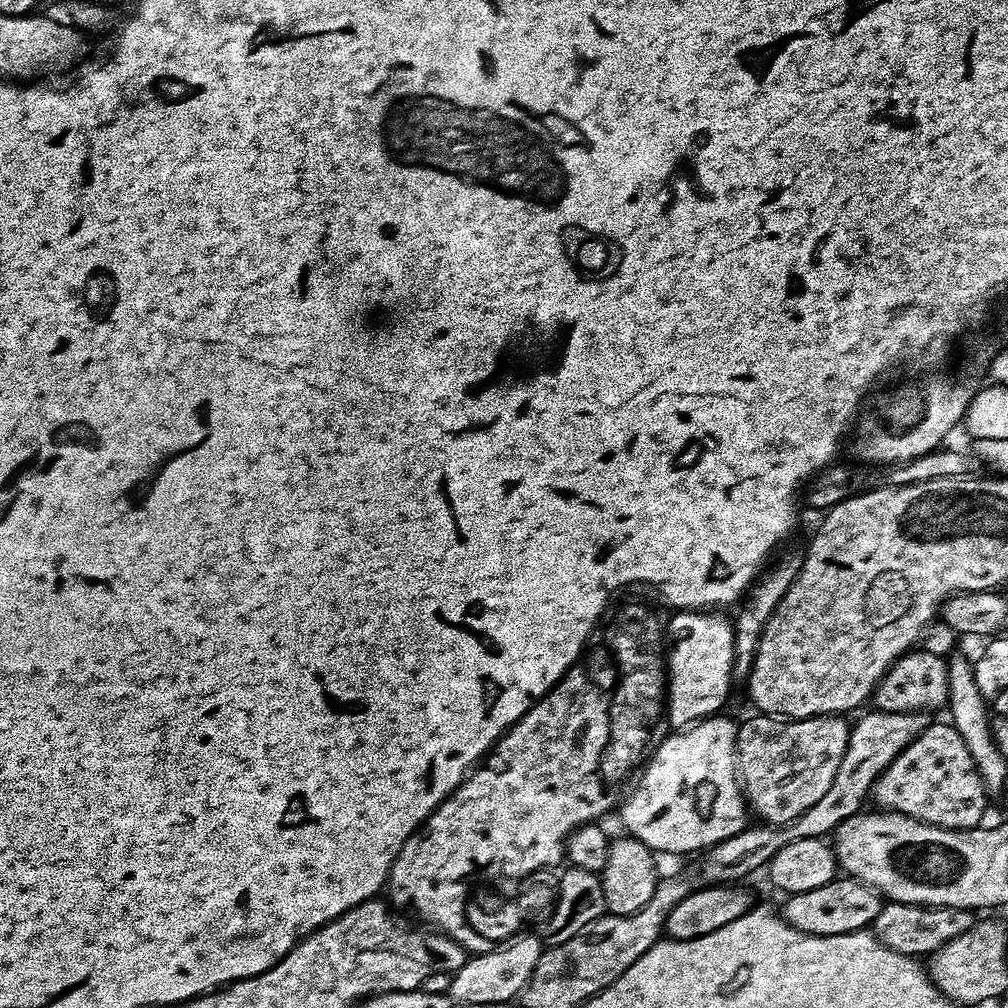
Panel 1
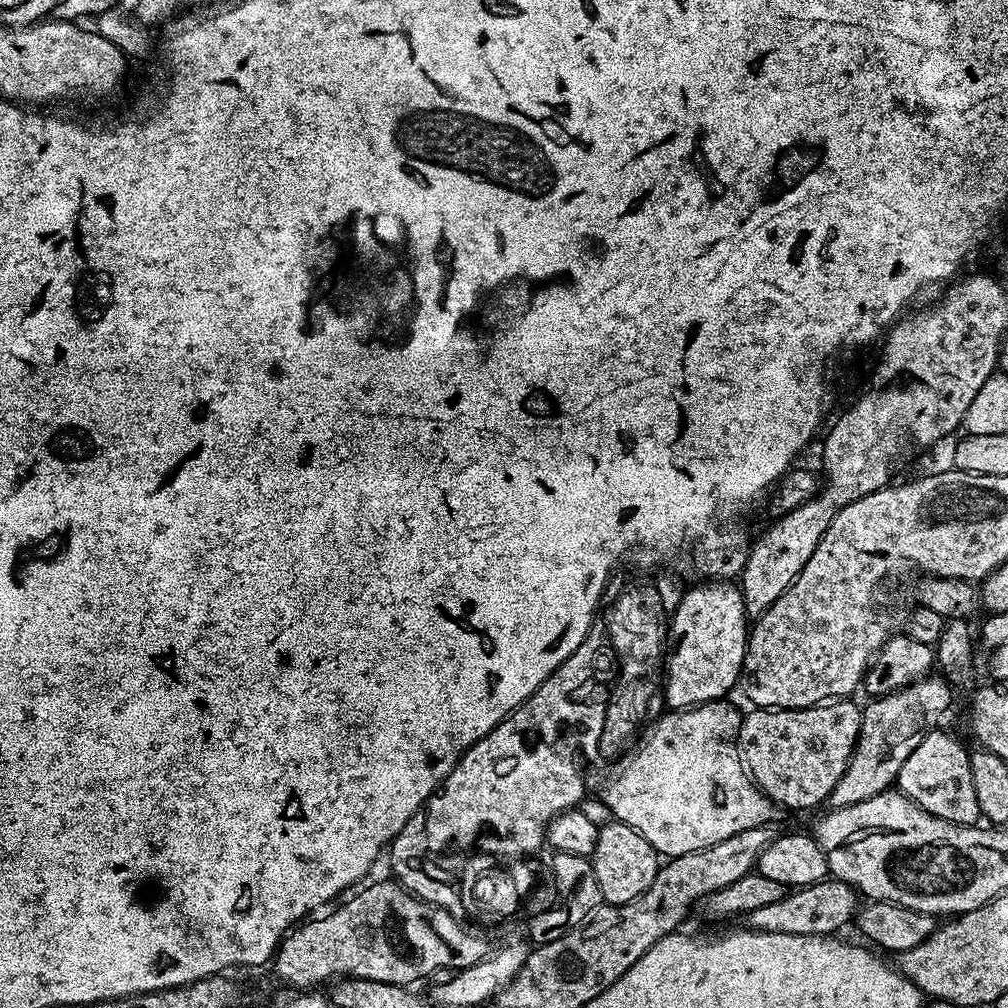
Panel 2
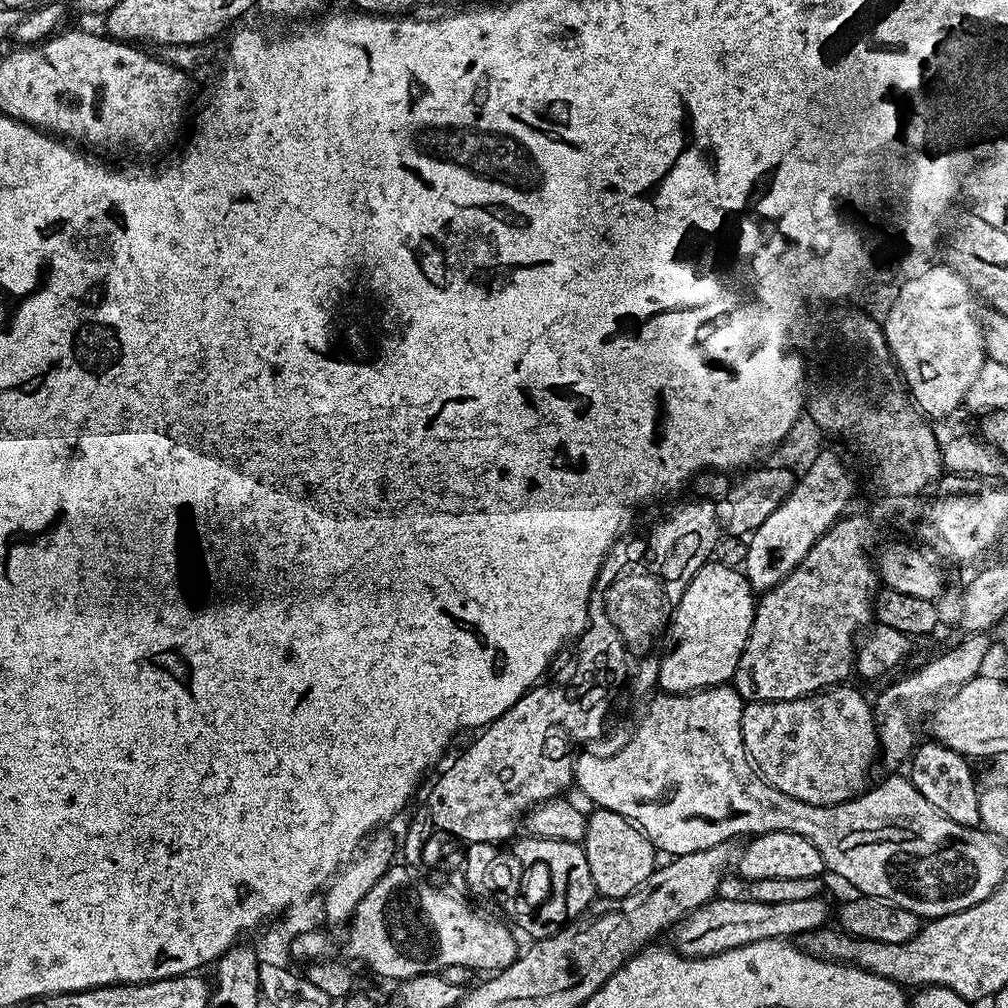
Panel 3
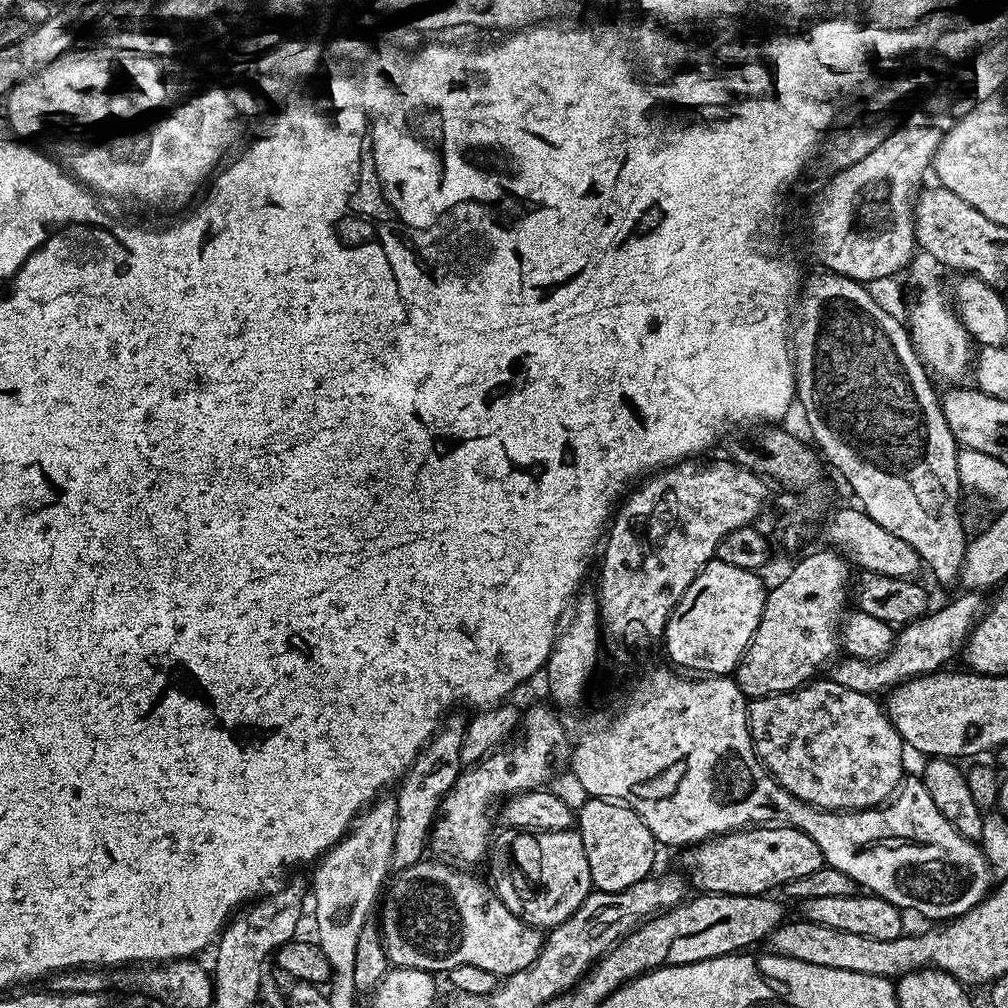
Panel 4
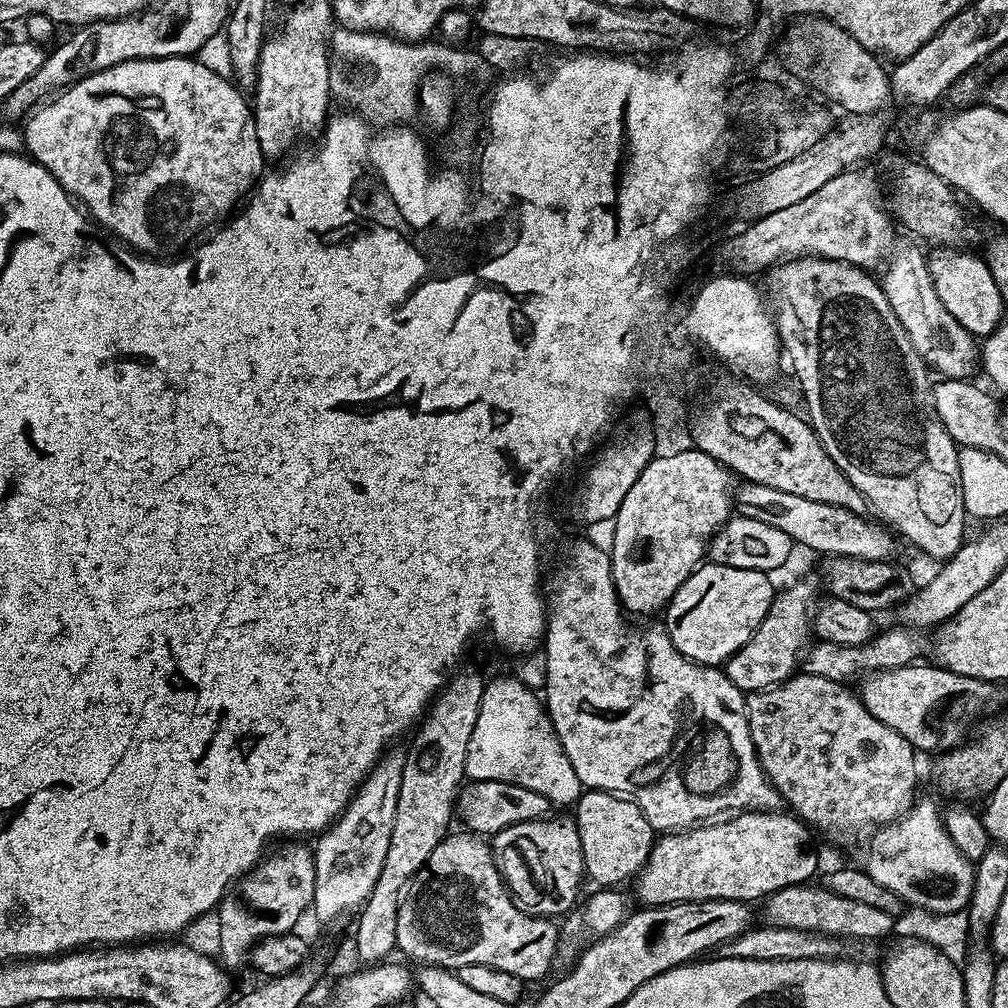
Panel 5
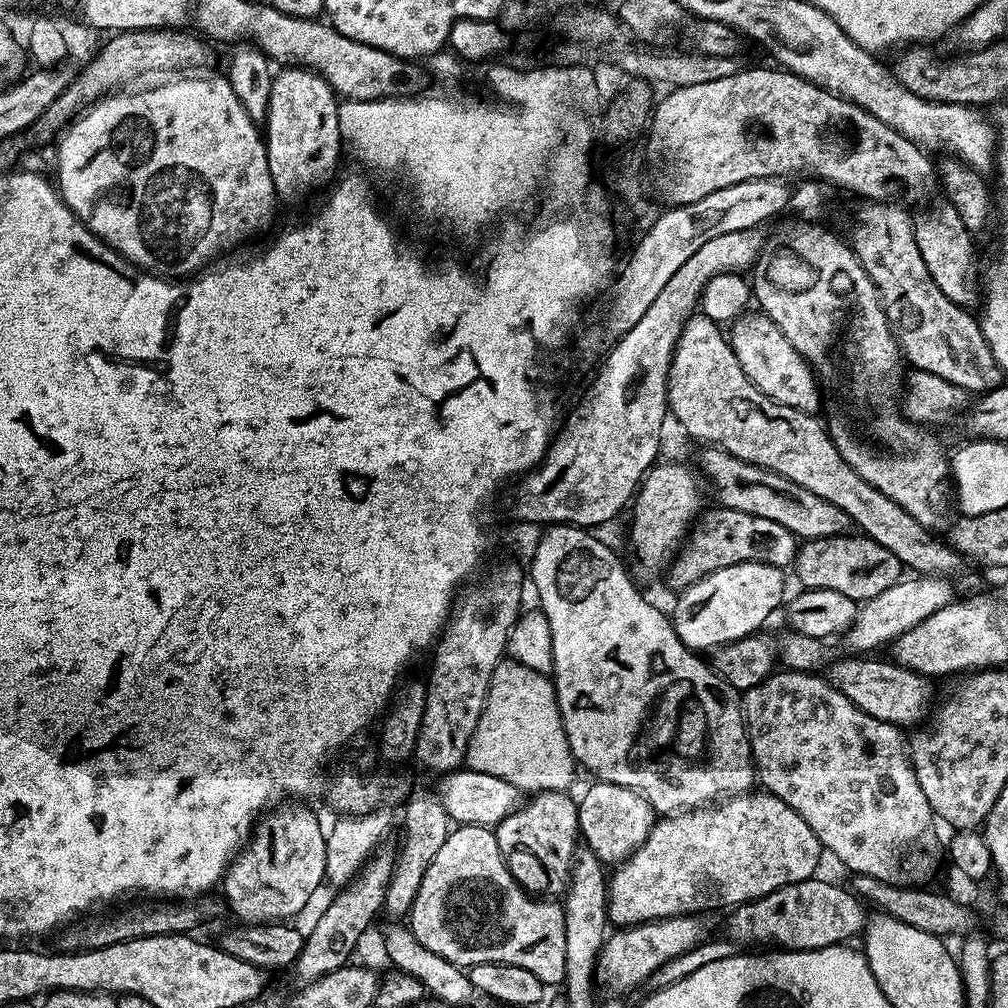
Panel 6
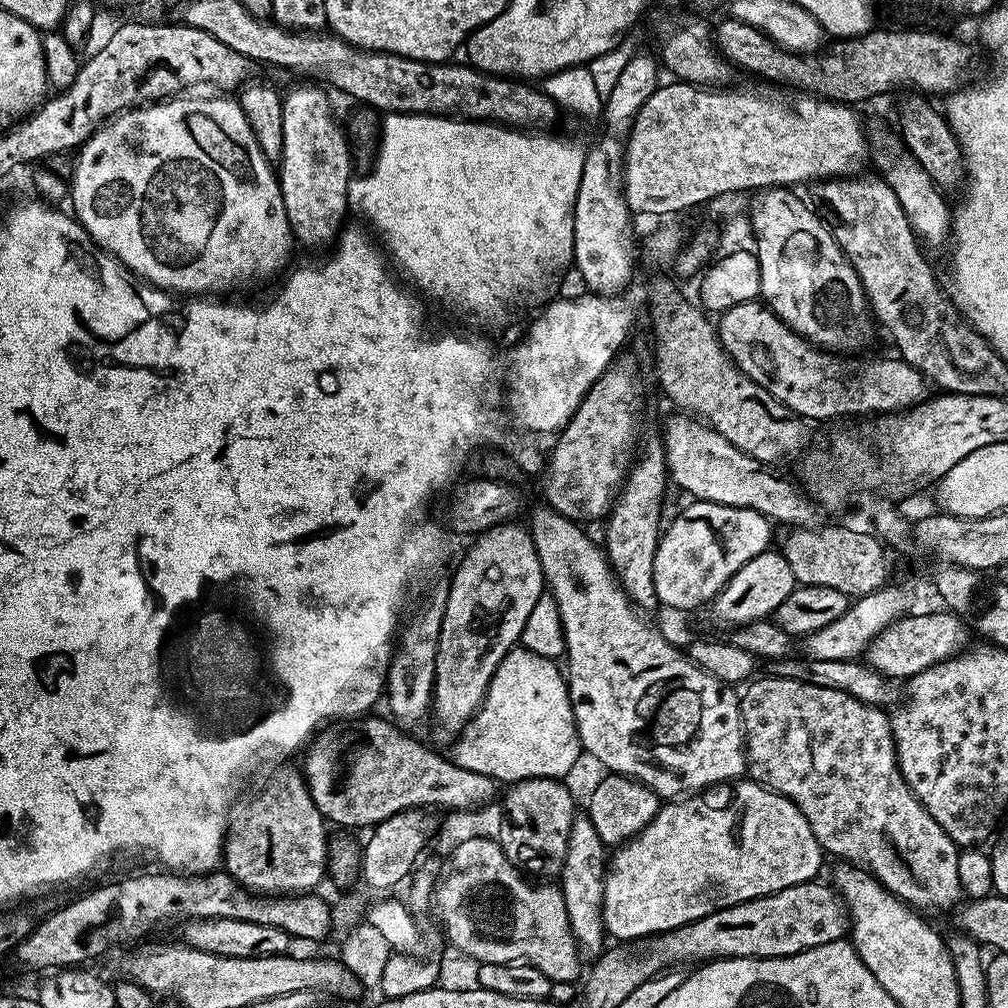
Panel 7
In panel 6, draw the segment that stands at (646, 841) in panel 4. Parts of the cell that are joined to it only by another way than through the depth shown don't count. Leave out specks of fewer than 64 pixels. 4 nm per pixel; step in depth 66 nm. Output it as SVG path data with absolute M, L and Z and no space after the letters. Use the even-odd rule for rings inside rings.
M605 780L592 782L584 797L579 797L576 809L583 843L605 866L619 866L629 860L638 846L646 842L658 819L658 813L646 798L642 798L642 794Z

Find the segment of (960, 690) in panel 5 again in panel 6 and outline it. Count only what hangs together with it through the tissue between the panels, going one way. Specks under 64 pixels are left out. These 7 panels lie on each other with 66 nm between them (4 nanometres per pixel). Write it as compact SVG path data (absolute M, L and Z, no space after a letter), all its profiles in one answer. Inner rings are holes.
M856 654L846 658L848 659L840 661L837 659L829 663L826 679L834 686L834 690L846 694L846 698L850 698L850 702L854 702L858 710L870 714L870 718L878 718L882 722L897 726L916 723L919 725L929 715L933 707L933 681L929 677L911 672L910 669L903 668L888 658L871 660L874 658L868 654Z

